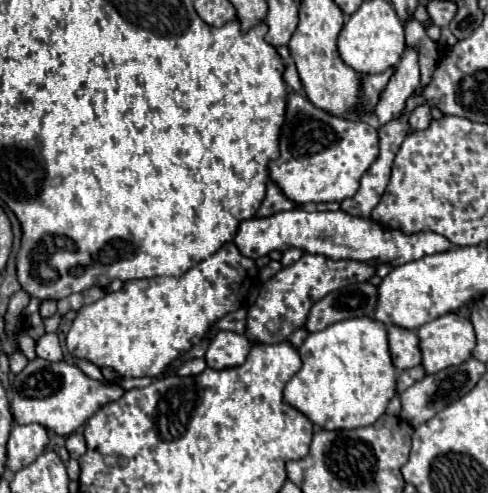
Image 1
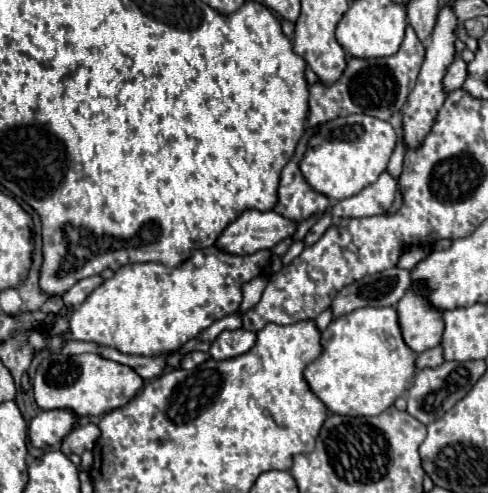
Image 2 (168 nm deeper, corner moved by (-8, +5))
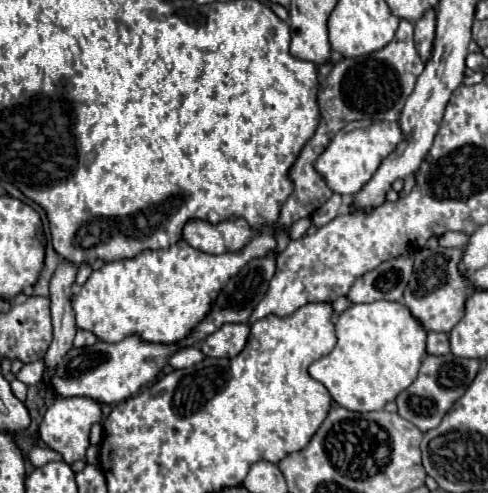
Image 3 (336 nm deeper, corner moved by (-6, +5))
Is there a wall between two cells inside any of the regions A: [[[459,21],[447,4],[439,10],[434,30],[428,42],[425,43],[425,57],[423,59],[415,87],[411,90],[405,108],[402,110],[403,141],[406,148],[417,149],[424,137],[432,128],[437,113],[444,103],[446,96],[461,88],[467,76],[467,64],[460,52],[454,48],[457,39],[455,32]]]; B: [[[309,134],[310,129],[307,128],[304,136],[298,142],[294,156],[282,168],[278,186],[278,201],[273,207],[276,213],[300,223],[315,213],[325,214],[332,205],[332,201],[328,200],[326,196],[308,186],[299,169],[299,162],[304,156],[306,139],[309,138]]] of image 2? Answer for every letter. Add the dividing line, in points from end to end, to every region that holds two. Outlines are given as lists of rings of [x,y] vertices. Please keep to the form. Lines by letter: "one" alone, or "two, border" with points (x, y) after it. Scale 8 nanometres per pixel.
A: two, border (457, 52), (446, 67), (441, 79), (441, 89), (446, 95)
B: one

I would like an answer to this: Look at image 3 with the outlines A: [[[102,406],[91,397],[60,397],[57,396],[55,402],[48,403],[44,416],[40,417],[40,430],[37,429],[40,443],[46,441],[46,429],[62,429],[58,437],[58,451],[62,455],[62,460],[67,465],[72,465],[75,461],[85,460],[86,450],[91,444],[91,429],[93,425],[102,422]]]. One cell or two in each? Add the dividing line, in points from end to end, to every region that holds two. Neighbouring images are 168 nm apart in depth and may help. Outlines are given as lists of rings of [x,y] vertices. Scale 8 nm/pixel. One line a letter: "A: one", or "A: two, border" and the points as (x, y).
A: one

